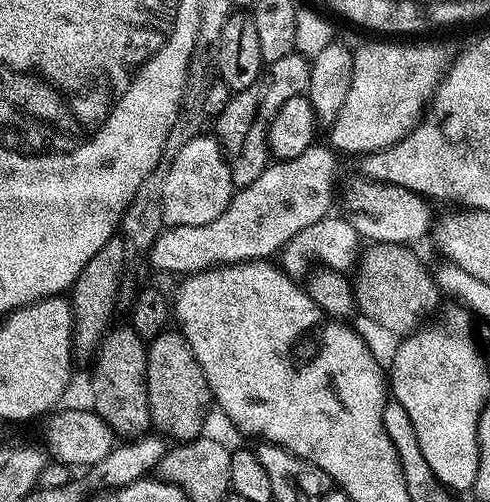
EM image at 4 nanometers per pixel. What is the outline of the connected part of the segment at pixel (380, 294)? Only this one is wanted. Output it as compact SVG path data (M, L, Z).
M370 243L369 249L360 253L351 276L353 299L358 313L362 312L373 324L378 324L385 332L390 332L396 338L404 338L422 323L421 320L437 304L439 284L431 273L425 269L425 264L412 252L409 244Z

